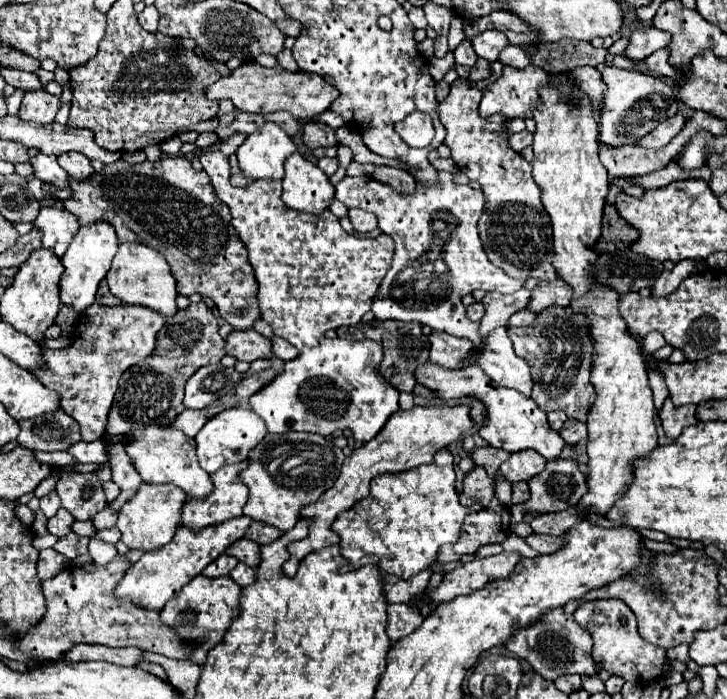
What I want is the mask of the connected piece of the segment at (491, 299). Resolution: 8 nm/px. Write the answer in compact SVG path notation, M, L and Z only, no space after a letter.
M521 289L521 291L511 293L511 295L503 295L503 293L497 293L497 291L487 293L481 301L483 307L485 307L485 315L479 323L481 337L487 337L497 327L505 327L509 317L515 311L521 311L521 309L527 307L529 297L531 297L531 293L527 289Z

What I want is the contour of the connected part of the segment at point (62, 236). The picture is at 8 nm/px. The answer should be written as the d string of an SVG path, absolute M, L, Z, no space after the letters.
M41 207L33 225L43 233L43 247L53 249L57 257L61 257L67 251L69 243L81 227L73 213L55 207Z

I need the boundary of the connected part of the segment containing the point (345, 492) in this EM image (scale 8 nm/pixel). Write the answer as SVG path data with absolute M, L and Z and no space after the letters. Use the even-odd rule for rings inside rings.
M415 405L409 411L397 411L393 417L389 417L389 421L385 423L385 429L381 429L381 433L377 437L373 437L373 441L367 441L363 447L353 449L353 453L345 459L341 475L337 477L335 485L331 489L327 489L319 501L311 503L309 507L305 507L301 511L301 517L311 517L315 519L315 525L311 525L309 535L301 541L293 541L289 545L289 553L291 557L287 559L287 563L283 565L283 571L293 577L293 573L297 571L299 561L309 555L311 551L323 549L327 545L333 545L339 541L337 533L331 529L333 521L337 519L337 515L349 507L353 507L361 497L369 495L369 481L375 475L381 473L399 473L399 471L407 471L419 465L425 465L429 461L433 461L433 455L443 449L449 447L451 443L455 443L457 439L461 439L461 435L469 429L473 429L473 419L469 415L469 407L467 405L443 405L443 407L419 407Z

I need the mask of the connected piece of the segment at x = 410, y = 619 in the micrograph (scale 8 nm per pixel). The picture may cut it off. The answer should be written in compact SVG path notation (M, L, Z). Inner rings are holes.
M393 603L387 607L387 615L389 615L389 637L393 641L409 635L411 631L415 631L421 623L423 623L423 615L419 611L419 607L413 607L409 603Z

